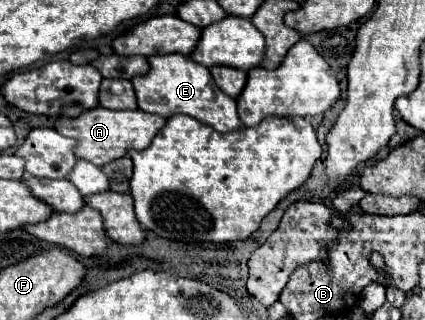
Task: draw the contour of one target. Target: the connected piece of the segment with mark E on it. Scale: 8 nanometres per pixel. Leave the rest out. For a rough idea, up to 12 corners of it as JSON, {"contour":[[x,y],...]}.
{"contour":[[179,53],[133,77],[139,109],[241,127],[235,99]]}

